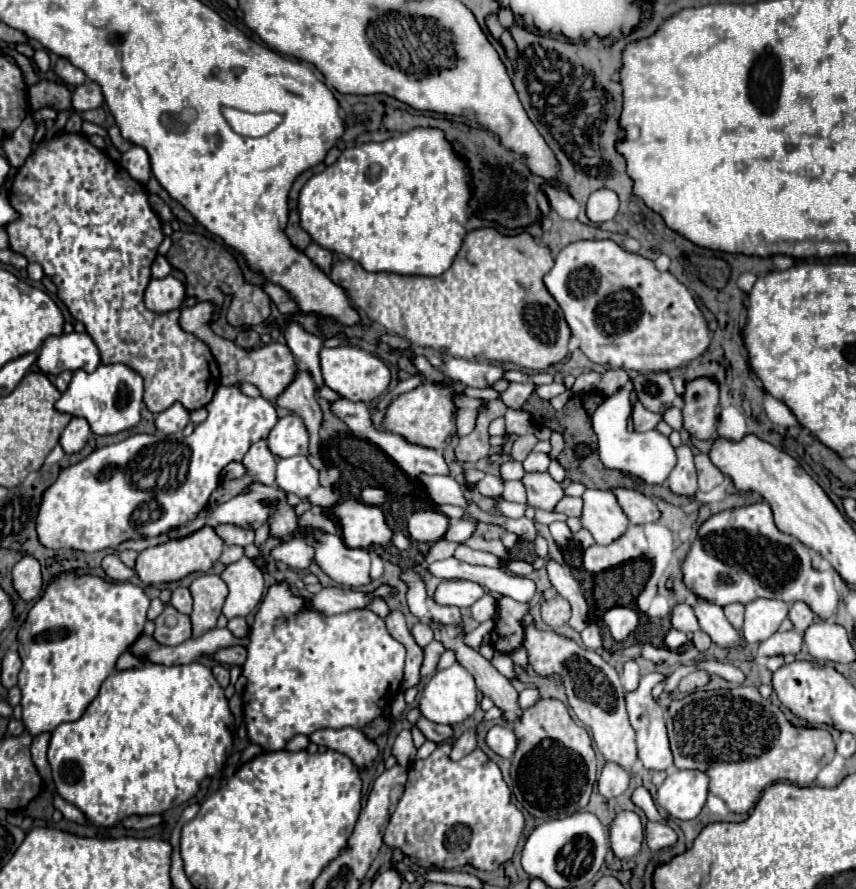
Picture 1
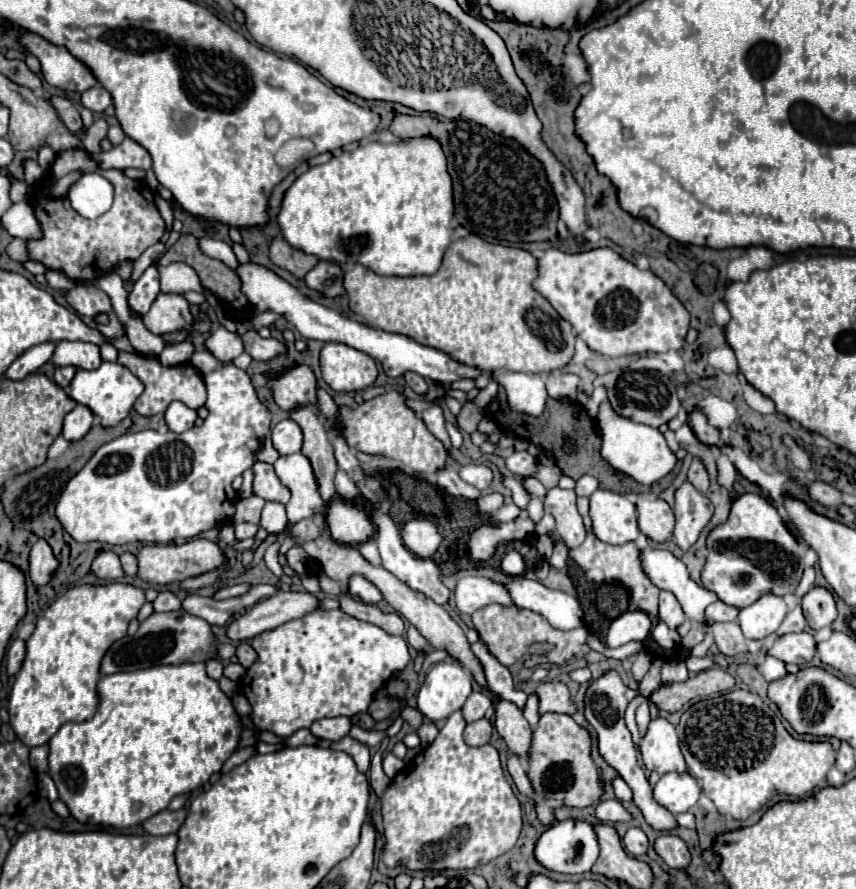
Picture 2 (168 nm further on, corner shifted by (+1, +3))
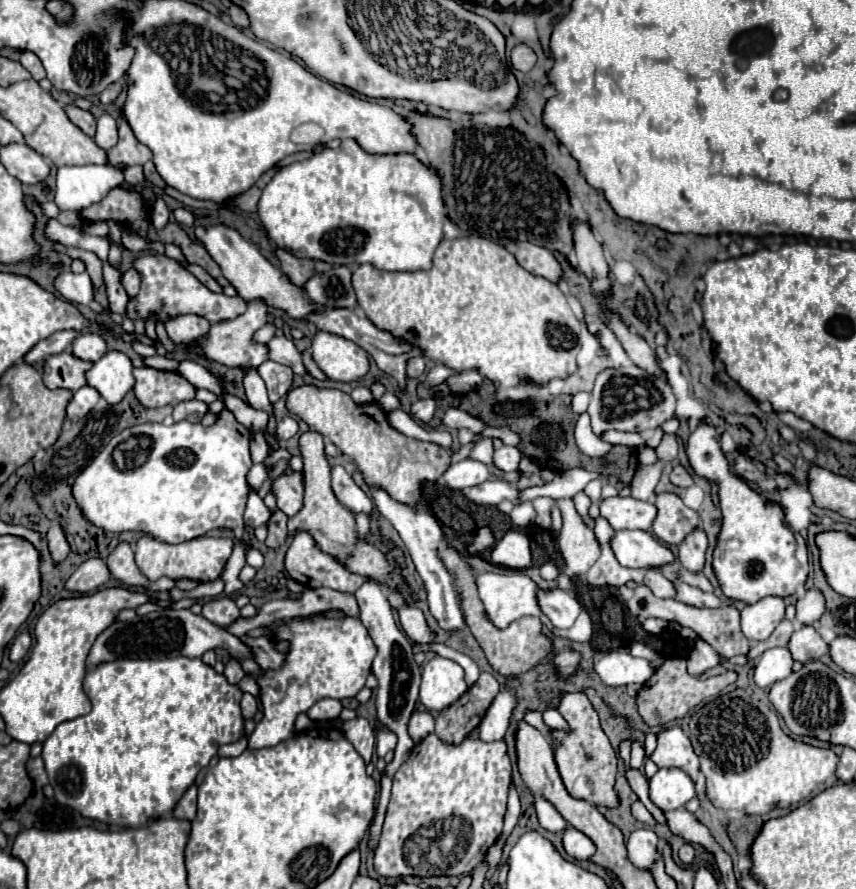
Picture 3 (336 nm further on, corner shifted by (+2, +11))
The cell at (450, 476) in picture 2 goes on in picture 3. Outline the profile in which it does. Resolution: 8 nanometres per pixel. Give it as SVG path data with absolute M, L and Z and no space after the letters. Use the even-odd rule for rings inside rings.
M494 479L494 481L486 481L478 487L472 487L472 489L466 489L464 491L466 497L478 505L498 505L500 501L504 499L510 499L514 505L520 505L520 491L516 485L510 487L508 481L502 481L502 479Z

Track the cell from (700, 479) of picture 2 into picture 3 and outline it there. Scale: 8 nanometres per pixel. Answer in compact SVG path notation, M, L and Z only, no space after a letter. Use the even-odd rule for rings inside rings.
M676 465L670 473L670 481L676 485L676 487L690 487L694 481L692 481L692 475L682 467L682 465Z

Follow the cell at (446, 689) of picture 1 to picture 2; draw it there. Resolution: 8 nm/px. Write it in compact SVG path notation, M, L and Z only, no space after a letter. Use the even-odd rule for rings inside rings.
M437 663L417 693L417 707L427 719L443 721L463 709L471 695L471 685L471 673L459 663Z

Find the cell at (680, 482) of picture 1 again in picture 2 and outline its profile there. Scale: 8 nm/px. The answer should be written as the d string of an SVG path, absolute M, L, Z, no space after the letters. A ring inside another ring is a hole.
M683 481L683 485L675 491L675 543L683 551L687 551L697 541L711 515L711 501L703 493L699 493L689 481Z

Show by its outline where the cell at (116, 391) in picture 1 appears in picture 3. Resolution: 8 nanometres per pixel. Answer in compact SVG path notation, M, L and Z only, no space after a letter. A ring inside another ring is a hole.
M108 351L100 361L86 373L88 385L98 389L100 395L110 403L122 401L122 397L134 387L132 361L122 351Z

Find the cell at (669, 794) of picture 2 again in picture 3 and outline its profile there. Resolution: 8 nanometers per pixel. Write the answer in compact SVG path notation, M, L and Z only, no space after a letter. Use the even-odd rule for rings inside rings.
M658 769L650 779L650 799L662 811L680 809L692 797L696 797L694 783L682 769Z

